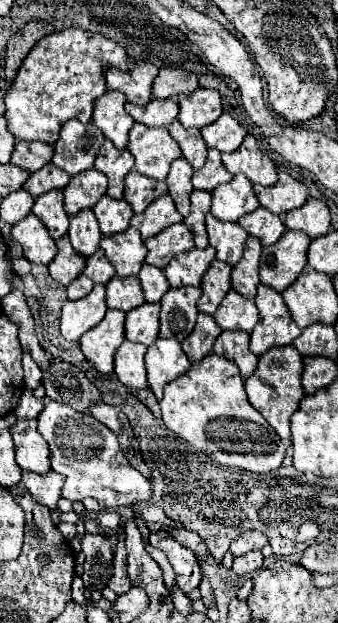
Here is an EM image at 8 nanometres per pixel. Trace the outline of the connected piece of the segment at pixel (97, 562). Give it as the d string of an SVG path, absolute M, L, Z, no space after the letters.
M85 533L81 537L81 551L85 553L83 583L87 591L103 591L107 579L113 575L113 551L111 541L105 535Z

